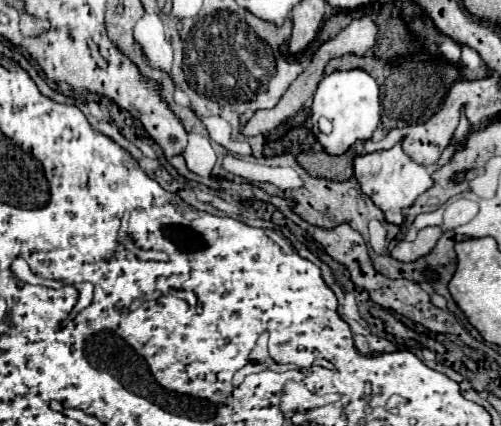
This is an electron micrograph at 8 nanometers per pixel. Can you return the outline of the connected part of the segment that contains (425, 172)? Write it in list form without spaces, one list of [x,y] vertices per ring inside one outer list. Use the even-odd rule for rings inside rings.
[[[397,143],[389,151],[375,151],[375,153],[367,153],[367,155],[357,155],[355,157],[355,179],[361,185],[361,193],[369,195],[369,199],[385,213],[385,221],[401,225],[399,211],[405,207],[411,207],[415,203],[415,199],[433,185],[431,173],[435,169],[439,169],[441,165],[449,163],[453,153],[455,153],[455,147],[451,145],[441,155],[439,163],[435,163],[431,167],[423,167],[423,165],[417,165],[411,157],[407,157],[401,149],[401,143]]]

